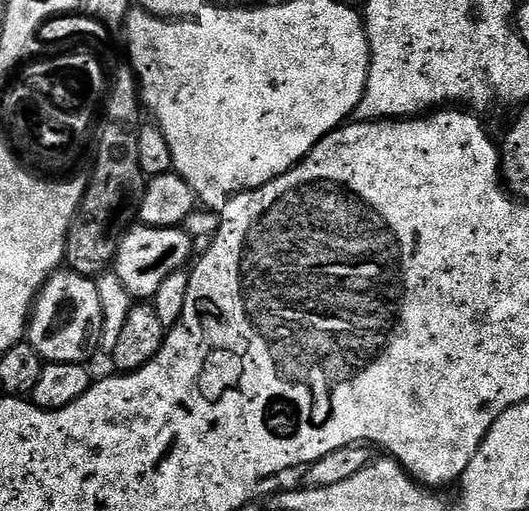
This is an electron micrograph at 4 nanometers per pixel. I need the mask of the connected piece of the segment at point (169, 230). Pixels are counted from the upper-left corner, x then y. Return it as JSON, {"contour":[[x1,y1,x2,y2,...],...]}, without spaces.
{"contour":[[134,223,123,232,118,250,114,252,112,269,135,298,153,298,165,277,186,265,184,263,190,253,190,237,184,230,172,225]]}

